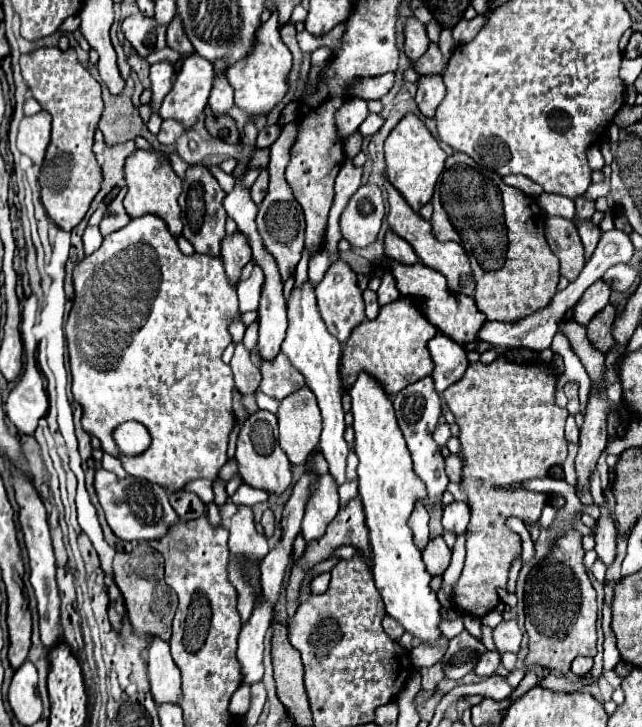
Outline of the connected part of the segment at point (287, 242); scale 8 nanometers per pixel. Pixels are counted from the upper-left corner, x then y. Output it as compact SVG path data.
M297 121L287 123L279 135L279 139L271 145L271 161L269 161L269 191L263 199L263 203L259 205L259 213L257 213L257 229L259 235L265 243L265 251L269 251L269 255L273 255L273 259L277 259L277 267L281 271L281 281L287 281L293 273L293 269L297 267L299 259L301 259L301 251L303 251L303 239L305 239L305 219L303 219L303 209L301 205L295 201L287 181L285 181L285 167L289 163L289 147L293 147L293 135L297 135Z

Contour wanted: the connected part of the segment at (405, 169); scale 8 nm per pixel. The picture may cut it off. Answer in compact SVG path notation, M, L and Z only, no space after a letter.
M407 113L397 125L395 129L389 133L389 137L385 139L385 173L387 179L391 181L391 185L405 197L405 201L419 211L433 195L435 183L443 171L447 153L439 147L437 139L429 133L429 129L423 125L423 121L413 115Z

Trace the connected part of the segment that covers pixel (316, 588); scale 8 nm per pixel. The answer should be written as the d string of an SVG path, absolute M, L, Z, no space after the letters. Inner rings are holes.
M321 573L321 575L317 575L313 581L311 581L311 593L315 595L321 595L321 593L325 593L327 589L329 589L329 581L331 581L331 575L329 573Z

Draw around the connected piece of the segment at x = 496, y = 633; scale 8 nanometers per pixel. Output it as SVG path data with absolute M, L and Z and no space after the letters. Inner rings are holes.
M516 620L503 621L493 629L493 637L495 637L495 645L499 653L517 653L521 647L521 639L523 633L518 627Z

